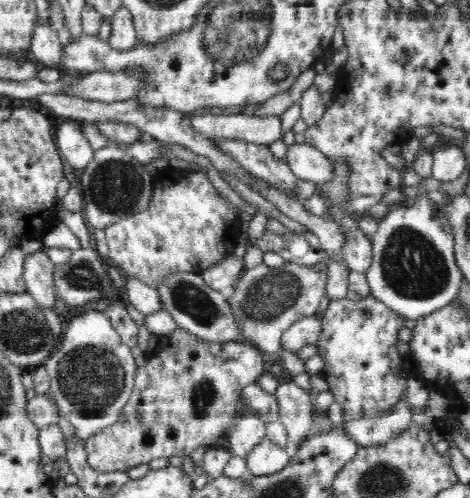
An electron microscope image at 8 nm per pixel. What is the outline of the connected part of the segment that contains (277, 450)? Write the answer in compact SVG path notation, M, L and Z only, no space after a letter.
M264 438L246 456L248 471L254 477L266 477L276 472L280 473L293 460L292 456L296 450L297 448L290 443L282 448Z

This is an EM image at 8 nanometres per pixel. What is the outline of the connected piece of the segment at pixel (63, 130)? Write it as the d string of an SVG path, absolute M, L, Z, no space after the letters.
M64 122L56 130L56 146L64 160L74 169L84 168L92 159L95 150L84 137L81 122Z

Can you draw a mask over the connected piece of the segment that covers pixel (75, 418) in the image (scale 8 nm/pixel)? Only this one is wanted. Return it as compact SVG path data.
M79 310L66 320L58 352L50 354L43 362L50 377L49 391L52 393L53 400L59 407L61 415L74 425L77 438L81 442L85 443L90 436L118 422L122 408L132 396L137 366L130 349L122 342L105 312Z

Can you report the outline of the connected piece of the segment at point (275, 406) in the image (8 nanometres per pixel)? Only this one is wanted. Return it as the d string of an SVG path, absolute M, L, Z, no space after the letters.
M257 382L247 384L241 392L241 406L251 408L264 422L279 420L279 404L274 394L262 389Z

